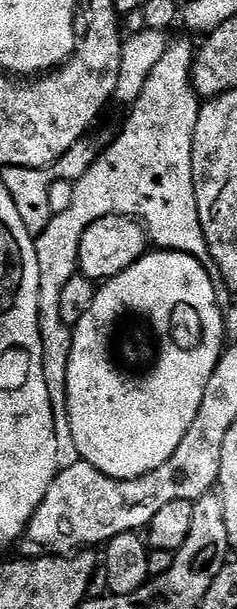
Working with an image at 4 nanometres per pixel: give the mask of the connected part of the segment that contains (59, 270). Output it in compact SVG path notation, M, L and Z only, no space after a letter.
M169 39L168 49L158 58L158 64L150 70L138 98L127 109L128 121L124 129L109 143L108 147L96 157L94 163L89 164L79 173L74 183L74 198L70 198L70 206L62 210L62 214L53 216L52 221L42 230L40 236L35 237L36 258L38 264L38 314L40 315L40 337L42 338L42 366L46 390L52 400L53 422L56 424L57 458L60 468L69 468L80 461L78 450L74 446L74 438L70 434L68 421L68 399L66 399L66 374L70 362L72 349L72 328L63 324L58 314L59 297L62 286L70 282L72 276L78 272L78 250L82 234L94 222L107 216L127 216L138 218L144 225L149 241L157 249L171 250L190 254L210 274L210 282L214 285L221 283L218 266L210 258L206 246L206 238L202 234L202 226L198 222L198 210L194 198L194 182L192 181L192 139L194 126L200 113L201 101L192 90L192 61L194 59L194 44L188 40Z

